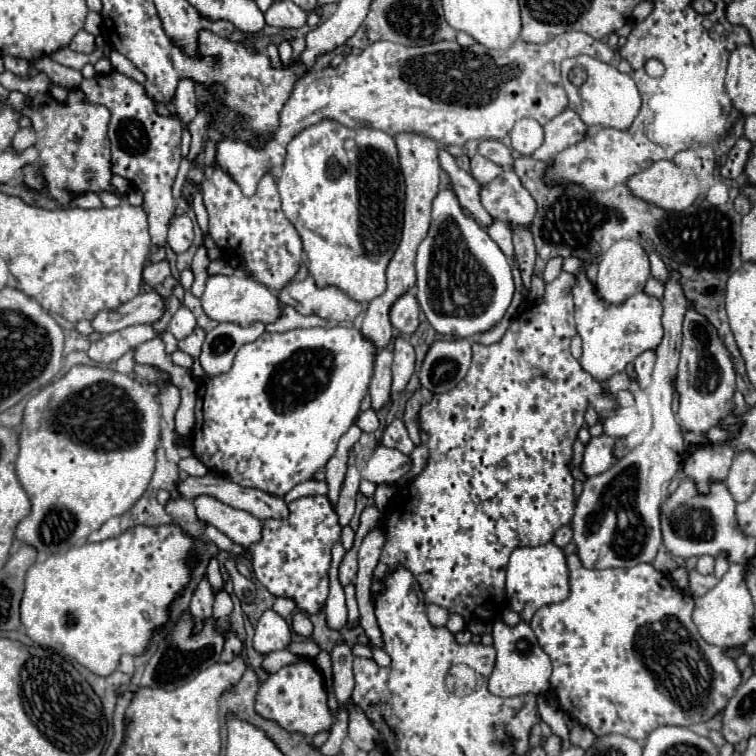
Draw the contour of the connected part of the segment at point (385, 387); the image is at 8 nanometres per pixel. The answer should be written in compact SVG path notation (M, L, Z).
M391 342L377 356L375 374L373 374L373 380L369 386L369 394L373 400L373 410L383 408L391 398Z

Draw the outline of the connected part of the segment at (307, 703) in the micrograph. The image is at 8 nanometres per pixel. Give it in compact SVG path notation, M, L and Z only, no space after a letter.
M309 660L289 664L279 672L271 674L259 688L255 708L263 718L279 722L285 730L303 732L307 736L315 736L317 732L329 730L333 724L333 714L327 706L327 690L323 678Z

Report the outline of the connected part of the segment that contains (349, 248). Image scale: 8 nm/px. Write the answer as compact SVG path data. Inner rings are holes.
M323 120L315 126L309 126L289 142L277 188L283 202L283 212L301 236L303 252L309 260L307 268L315 284L319 288L335 286L355 302L371 302L373 298L381 296L387 288L387 264L401 240L405 202L403 174L399 168L393 136L375 128L351 130L333 120ZM349 138L357 140L357 150L347 152L343 148L345 140Z

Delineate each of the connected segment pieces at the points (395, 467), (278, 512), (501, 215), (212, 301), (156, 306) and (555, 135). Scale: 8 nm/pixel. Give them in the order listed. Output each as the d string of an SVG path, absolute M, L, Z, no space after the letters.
M377 446L368 460L359 464L361 476L375 484L395 484L411 468L411 458L397 448Z
M213 470L203 478L183 476L179 480L179 492L185 498L195 498L199 494L215 496L217 500L221 500L233 508L245 510L259 520L285 518L289 514L287 504L281 498L271 496L271 494L257 490L257 488L239 486L239 484L231 482L231 478L227 478L225 474L219 474Z
M505 168L499 178L481 188L481 202L495 220L511 222L513 226L531 226L537 212L533 196L521 186L511 168Z
M243 274L209 276L205 292L201 296L201 304L205 314L215 322L233 322L239 326L249 326L251 322L257 322L257 320L263 324L269 324L269 322L275 322L281 312L281 302L277 300L275 292L271 292L267 286Z
M143 292L115 310L103 310L93 320L91 326L97 334L111 334L135 324L153 324L165 312L163 298L157 292Z
M565 108L561 114L557 114L545 124L545 142L535 150L533 158L549 162L567 146L573 146L575 142L583 140L585 134L587 126L583 124L583 120L571 108Z

